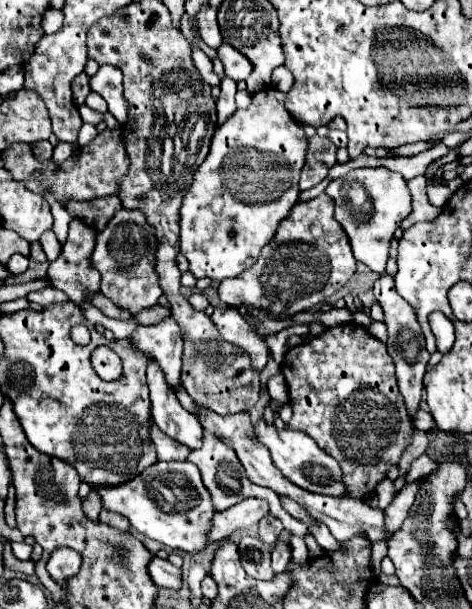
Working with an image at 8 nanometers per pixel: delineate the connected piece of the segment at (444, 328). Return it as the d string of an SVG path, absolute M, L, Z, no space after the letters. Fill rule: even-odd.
M432 312L430 314L430 328L436 336L438 352L448 354L452 350L452 344L454 344L454 326L452 326L452 322L442 312Z

